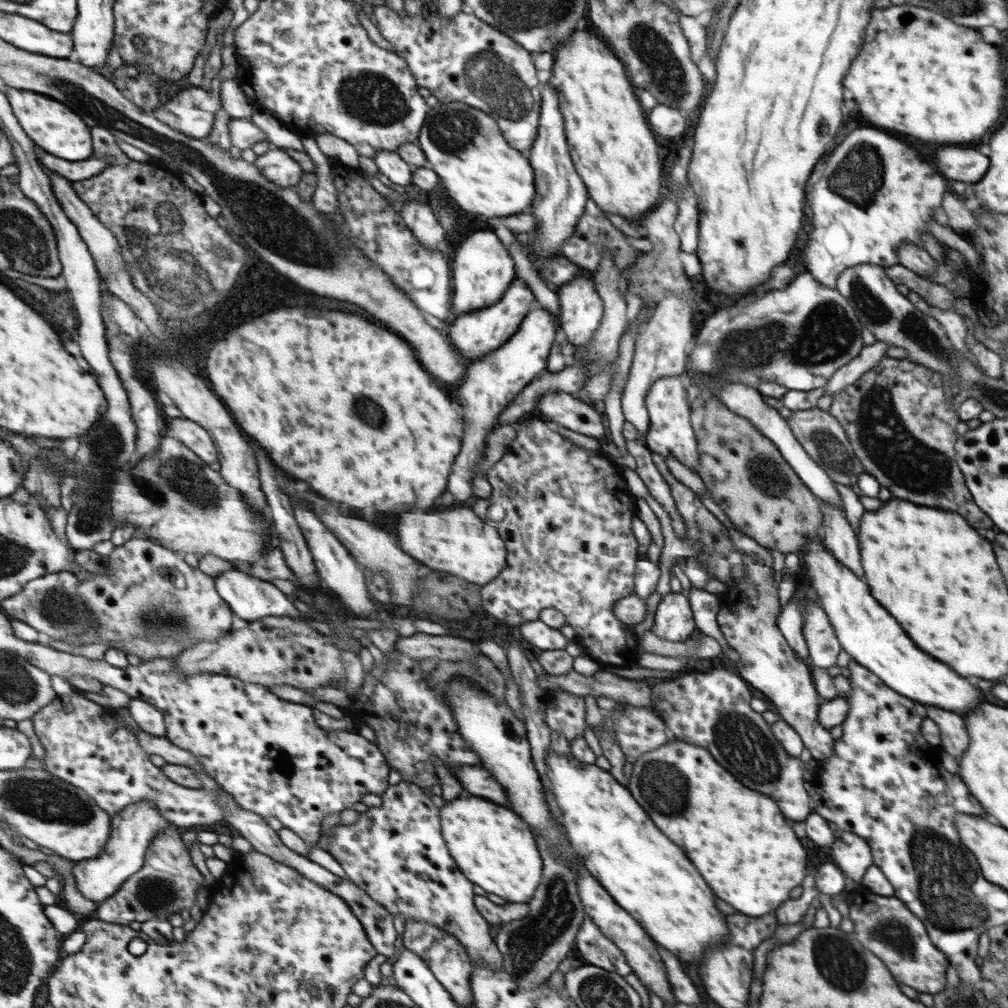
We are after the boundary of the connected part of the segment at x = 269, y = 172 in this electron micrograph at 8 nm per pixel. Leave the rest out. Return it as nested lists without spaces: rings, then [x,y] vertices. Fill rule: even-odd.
[[[271,147],[267,153],[260,155],[255,163],[272,182],[285,188],[298,186],[306,172],[301,162],[280,147]]]

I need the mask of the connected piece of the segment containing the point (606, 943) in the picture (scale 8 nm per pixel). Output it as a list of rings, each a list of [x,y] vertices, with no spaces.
[[[587,914],[577,932],[575,941],[587,964],[599,966],[623,977],[631,973],[631,968],[620,949],[601,933]]]

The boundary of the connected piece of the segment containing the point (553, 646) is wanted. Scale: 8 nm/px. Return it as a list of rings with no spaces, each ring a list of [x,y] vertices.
[[[540,620],[526,622],[517,629],[516,635],[540,650],[562,650],[568,639],[558,629],[551,628]]]

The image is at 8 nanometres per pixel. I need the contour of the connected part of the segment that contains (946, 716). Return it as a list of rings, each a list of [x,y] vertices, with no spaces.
[[[936,705],[926,707],[928,716],[939,726],[940,747],[956,759],[964,756],[971,744],[971,737],[967,726],[964,726],[964,720],[954,712],[948,712]]]

